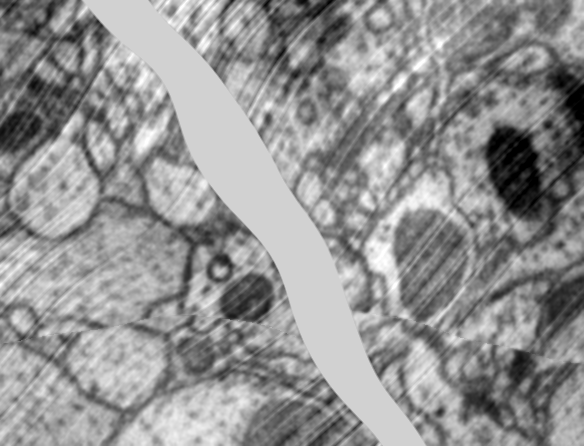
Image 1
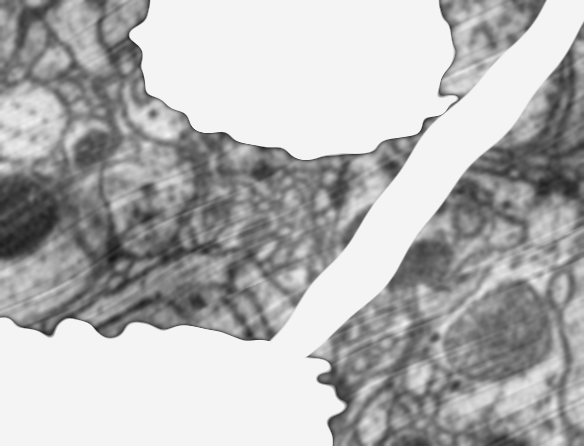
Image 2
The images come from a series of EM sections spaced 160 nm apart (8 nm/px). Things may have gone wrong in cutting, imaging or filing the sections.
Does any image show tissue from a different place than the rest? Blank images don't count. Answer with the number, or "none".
none

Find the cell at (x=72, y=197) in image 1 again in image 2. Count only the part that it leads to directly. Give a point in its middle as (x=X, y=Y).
(x=20, y=121)

